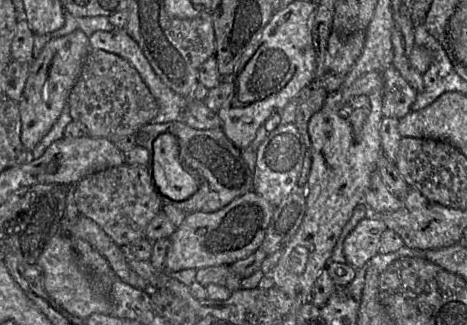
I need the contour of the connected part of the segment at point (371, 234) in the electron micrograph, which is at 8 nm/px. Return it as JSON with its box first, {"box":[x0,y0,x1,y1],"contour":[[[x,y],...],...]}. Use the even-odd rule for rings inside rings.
{"box":[343,215,387,269],"contour":[[[375,215],[362,219],[343,243],[346,263],[360,269],[379,253],[381,235],[387,229],[384,221]]]}

